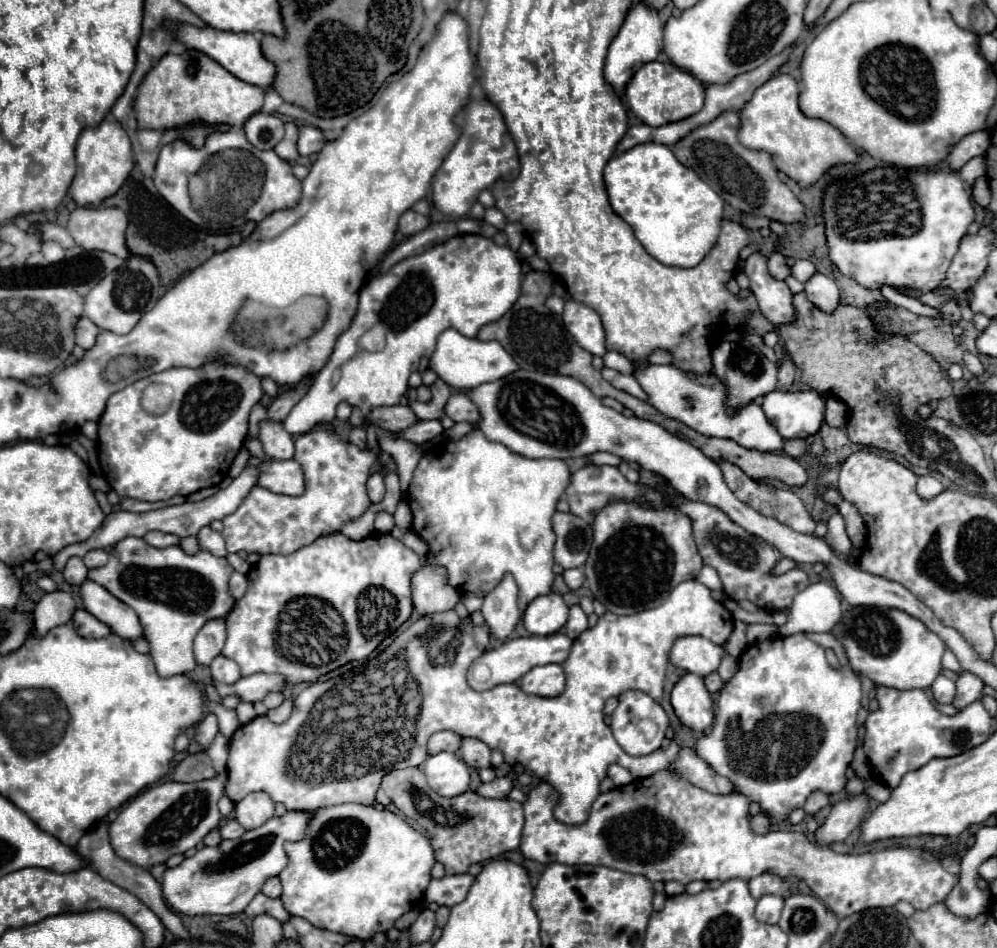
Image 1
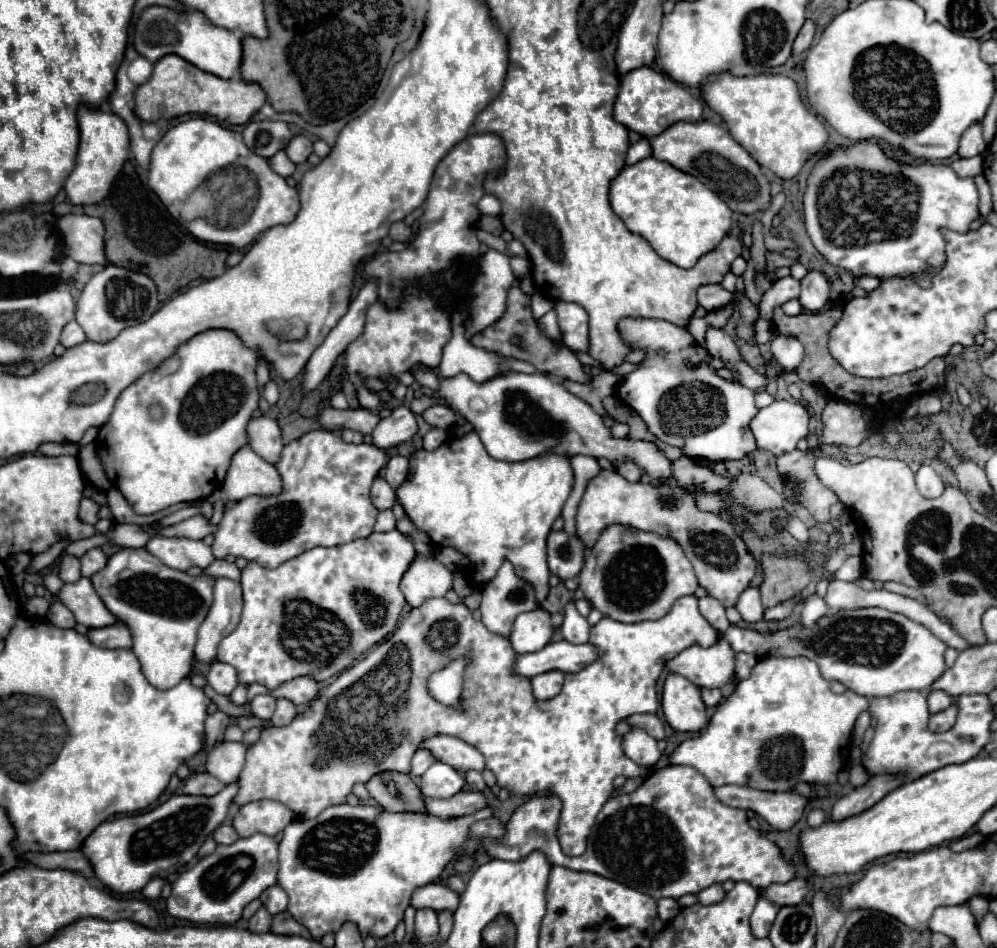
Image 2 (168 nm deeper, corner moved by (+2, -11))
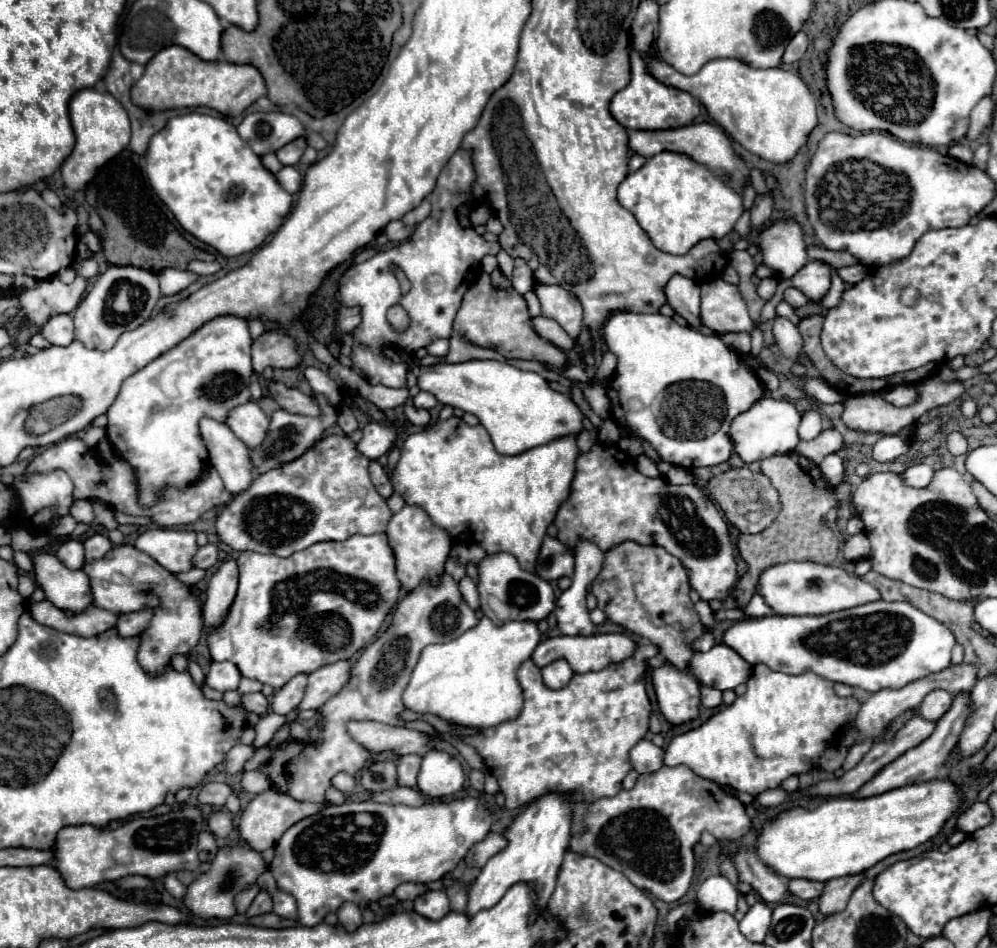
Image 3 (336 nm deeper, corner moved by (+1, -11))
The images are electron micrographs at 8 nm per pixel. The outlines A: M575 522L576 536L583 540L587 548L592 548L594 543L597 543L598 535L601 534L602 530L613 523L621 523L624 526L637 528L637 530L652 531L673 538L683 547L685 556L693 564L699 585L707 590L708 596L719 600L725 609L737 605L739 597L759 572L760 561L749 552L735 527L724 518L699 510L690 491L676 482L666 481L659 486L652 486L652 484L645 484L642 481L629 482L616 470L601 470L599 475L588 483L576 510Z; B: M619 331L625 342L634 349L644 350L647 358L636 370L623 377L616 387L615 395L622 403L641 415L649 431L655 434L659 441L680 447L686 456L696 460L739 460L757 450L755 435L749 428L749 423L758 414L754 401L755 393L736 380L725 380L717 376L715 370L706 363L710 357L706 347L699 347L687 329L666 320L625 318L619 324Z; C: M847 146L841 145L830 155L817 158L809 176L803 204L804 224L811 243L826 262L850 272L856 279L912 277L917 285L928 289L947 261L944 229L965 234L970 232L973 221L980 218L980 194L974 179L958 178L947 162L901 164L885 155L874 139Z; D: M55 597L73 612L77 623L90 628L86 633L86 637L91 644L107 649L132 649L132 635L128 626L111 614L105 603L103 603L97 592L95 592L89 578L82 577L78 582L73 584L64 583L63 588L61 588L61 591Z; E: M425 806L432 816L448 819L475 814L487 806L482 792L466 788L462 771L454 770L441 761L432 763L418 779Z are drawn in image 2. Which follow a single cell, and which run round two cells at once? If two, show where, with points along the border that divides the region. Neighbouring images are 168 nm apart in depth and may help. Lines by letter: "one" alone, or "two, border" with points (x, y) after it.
A: one
B: one
C: one
D: two, border (119, 622), (104, 626), (90, 629)
E: two, border (465, 789), (447, 798), (425, 797)

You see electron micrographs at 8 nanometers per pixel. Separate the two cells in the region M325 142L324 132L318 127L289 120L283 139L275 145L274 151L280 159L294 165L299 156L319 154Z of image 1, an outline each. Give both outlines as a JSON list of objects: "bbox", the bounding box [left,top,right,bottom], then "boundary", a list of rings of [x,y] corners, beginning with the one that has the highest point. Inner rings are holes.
[{"bbox":[274,121,300,165],"boundary":[[[287,121],[283,139],[274,147],[277,156],[292,165],[296,164],[297,158],[300,156],[297,151],[298,126],[299,123],[295,121]]]},{"bbox":[297,123,325,156],"boundary":[[[301,123],[298,126],[297,151],[300,156],[319,154],[325,146],[324,132],[311,124]]]}]

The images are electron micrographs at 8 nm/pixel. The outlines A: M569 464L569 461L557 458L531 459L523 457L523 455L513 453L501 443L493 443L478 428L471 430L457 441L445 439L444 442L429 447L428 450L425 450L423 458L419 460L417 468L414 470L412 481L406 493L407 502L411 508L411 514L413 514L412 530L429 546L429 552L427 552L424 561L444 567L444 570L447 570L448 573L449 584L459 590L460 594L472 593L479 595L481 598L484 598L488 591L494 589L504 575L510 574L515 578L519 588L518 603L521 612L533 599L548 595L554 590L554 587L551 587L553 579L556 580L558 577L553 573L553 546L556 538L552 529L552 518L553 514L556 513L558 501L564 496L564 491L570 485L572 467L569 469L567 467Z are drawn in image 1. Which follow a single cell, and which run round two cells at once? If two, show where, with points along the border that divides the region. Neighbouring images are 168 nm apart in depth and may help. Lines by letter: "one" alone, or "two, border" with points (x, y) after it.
A: one

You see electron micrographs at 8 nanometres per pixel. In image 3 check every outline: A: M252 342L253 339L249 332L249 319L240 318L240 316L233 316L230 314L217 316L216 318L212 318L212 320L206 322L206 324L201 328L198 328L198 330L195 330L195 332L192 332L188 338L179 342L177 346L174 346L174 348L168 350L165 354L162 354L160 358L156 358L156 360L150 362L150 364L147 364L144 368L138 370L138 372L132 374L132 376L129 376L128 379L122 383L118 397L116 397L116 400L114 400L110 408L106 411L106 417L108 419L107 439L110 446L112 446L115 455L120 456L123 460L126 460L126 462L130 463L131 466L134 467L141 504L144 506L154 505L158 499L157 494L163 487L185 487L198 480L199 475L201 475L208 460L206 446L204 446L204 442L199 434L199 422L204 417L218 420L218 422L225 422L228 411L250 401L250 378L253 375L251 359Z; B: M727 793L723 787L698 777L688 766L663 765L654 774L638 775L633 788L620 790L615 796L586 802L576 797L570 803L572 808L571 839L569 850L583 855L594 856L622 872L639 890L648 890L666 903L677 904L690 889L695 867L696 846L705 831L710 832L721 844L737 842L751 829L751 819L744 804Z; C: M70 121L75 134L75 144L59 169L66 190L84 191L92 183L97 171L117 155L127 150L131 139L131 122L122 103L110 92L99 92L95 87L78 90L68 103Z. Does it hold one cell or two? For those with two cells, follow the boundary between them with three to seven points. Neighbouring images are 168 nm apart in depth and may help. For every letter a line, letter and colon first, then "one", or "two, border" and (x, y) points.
A: one
B: one
C: one

